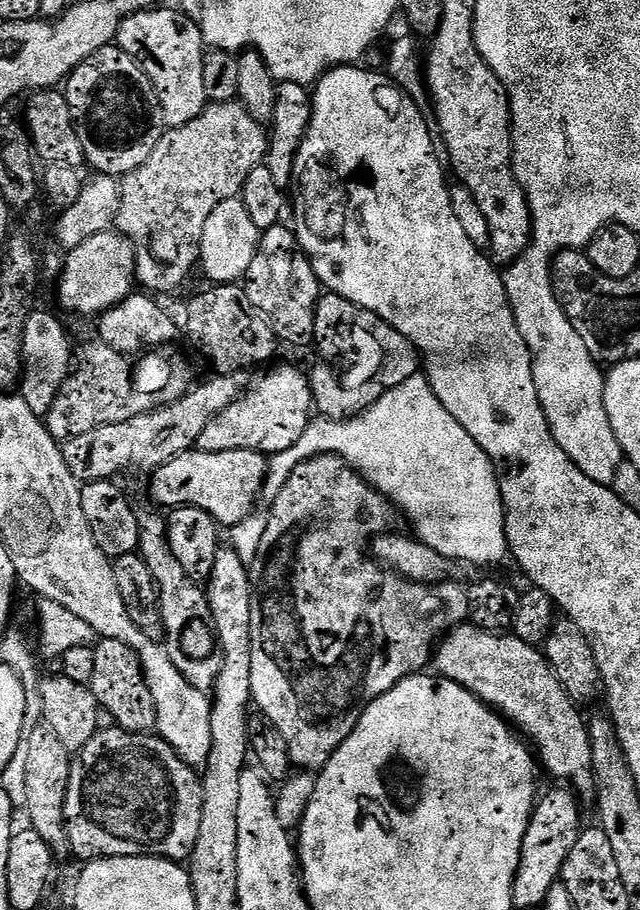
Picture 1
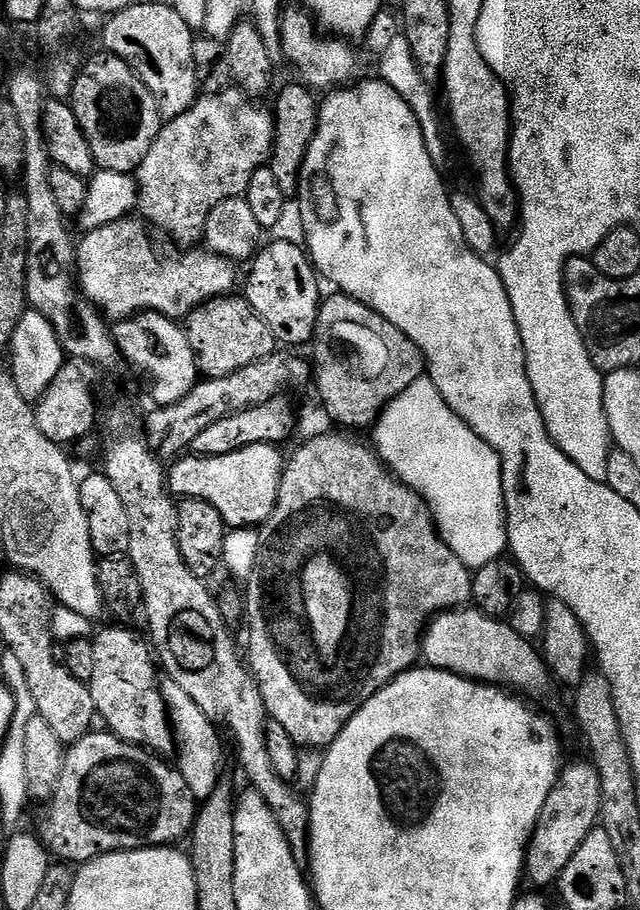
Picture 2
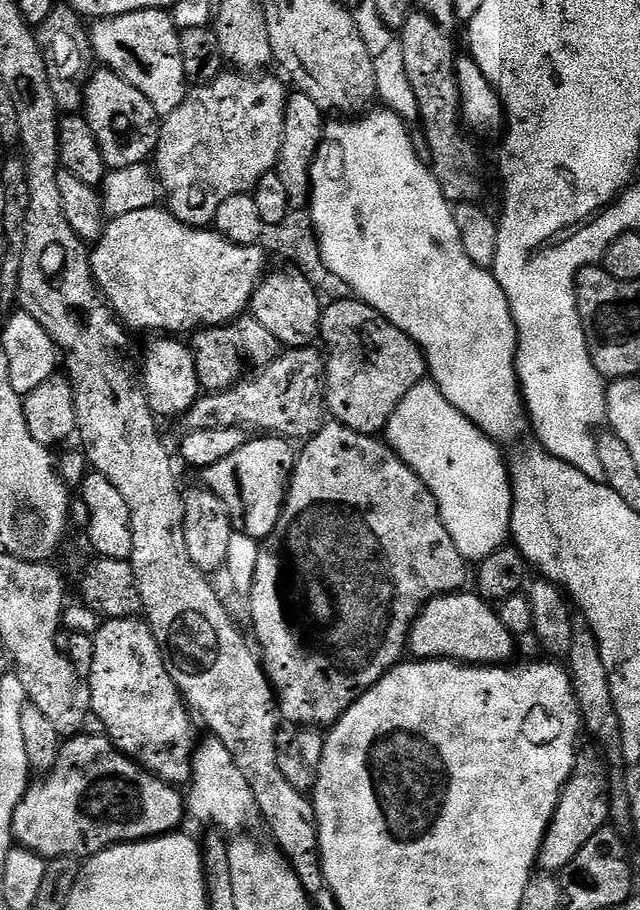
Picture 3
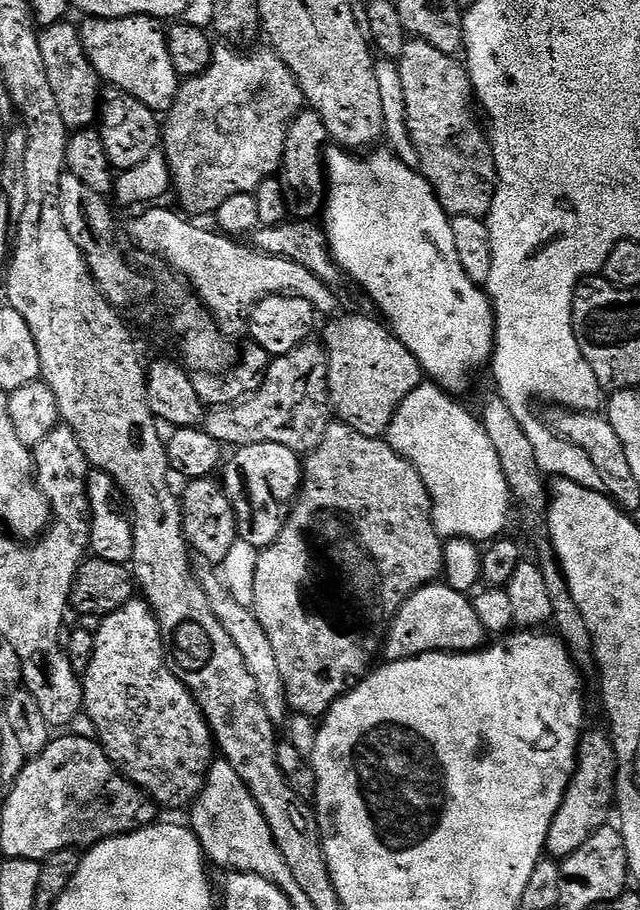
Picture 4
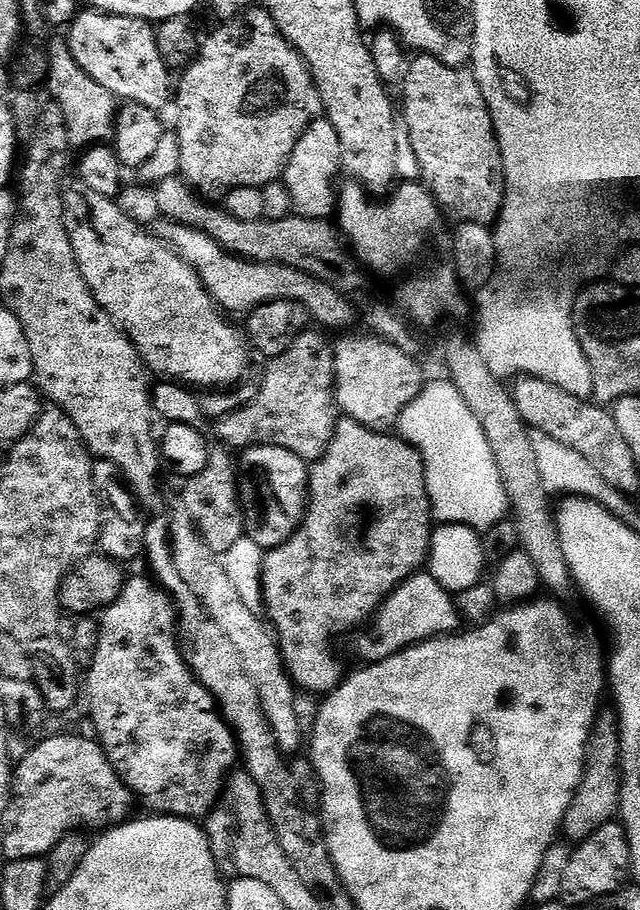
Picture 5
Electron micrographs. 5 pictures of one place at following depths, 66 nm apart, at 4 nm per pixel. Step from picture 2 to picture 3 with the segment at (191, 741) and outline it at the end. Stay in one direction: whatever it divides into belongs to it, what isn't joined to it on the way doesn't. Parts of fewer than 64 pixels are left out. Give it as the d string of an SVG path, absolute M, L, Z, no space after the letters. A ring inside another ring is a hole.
M211 734L205 735L199 741L198 747L192 754L192 778L190 787L186 792L186 812L200 824L213 824L213 829L221 833L236 832L232 834L244 834L257 823L261 823L262 817L258 806L254 802L254 794L246 778L242 778L242 770L234 766L234 758L230 758L230 750L222 746L222 742Z

